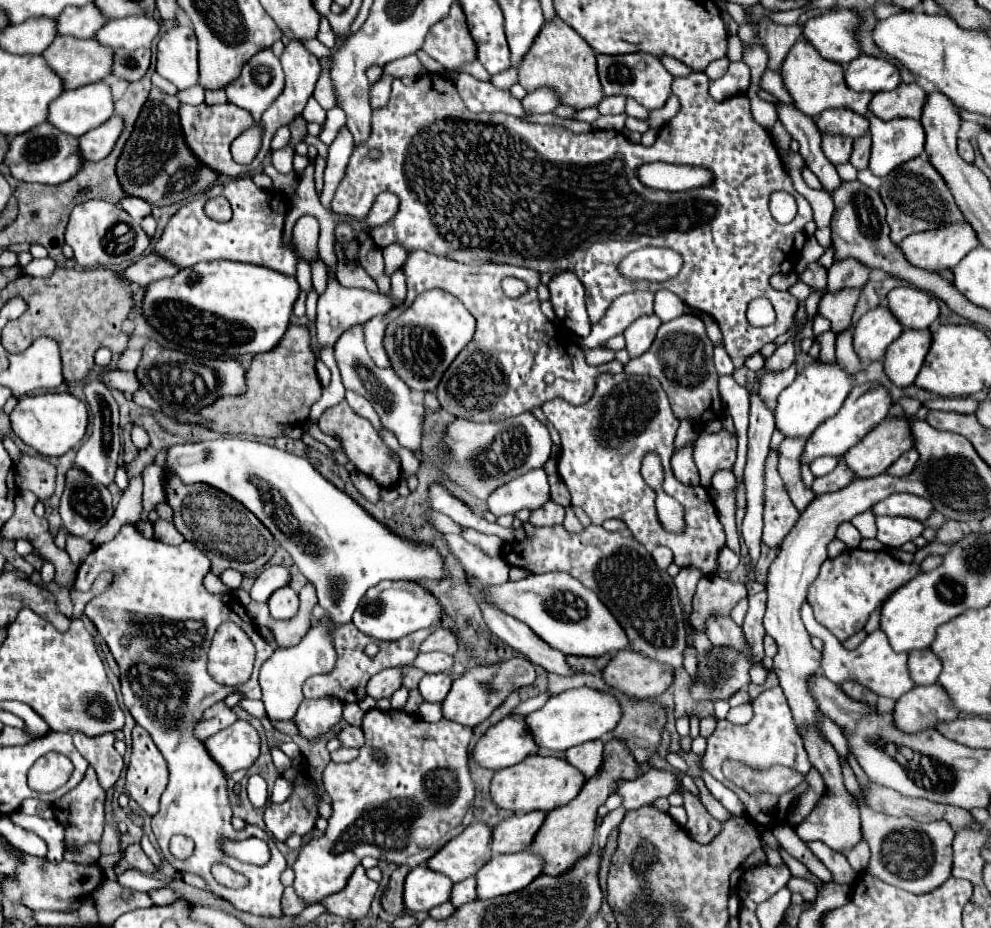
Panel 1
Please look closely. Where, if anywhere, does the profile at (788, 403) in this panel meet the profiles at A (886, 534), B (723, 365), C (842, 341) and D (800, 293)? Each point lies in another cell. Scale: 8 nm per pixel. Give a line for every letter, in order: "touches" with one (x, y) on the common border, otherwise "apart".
A: apart
B: apart
C: touches (844, 367)
D: apart

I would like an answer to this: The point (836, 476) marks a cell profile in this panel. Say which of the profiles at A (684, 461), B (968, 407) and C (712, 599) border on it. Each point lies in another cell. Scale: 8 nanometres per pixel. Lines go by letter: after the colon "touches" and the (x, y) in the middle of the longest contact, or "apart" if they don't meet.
A: apart
B: apart
C: apart

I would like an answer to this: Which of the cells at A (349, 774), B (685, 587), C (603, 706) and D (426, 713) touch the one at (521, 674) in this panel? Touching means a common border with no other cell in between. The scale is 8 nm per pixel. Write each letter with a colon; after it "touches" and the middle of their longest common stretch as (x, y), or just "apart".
A: touches (459, 723)
B: apart
C: apart
D: touches (441, 711)

